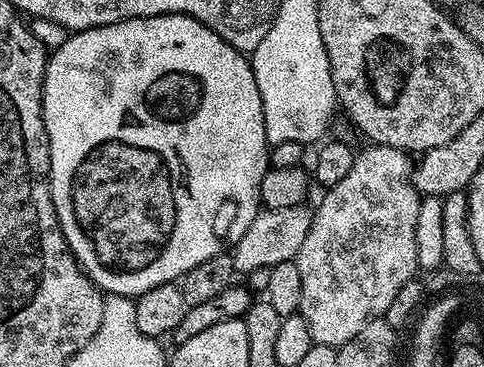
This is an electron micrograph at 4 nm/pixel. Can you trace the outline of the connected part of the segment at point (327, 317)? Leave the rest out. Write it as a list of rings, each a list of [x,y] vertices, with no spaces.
[[[371,144],[364,152],[360,151],[356,155],[353,170],[349,170],[349,174],[345,174],[345,178],[341,178],[341,182],[326,189],[322,193],[324,195],[323,201],[317,206],[314,205],[309,234],[305,234],[305,242],[301,242],[301,250],[294,259],[297,270],[301,270],[301,306],[298,315],[305,318],[314,343],[338,348],[339,345],[349,342],[349,338],[356,336],[361,330],[361,326],[365,326],[371,320],[386,317],[393,298],[397,298],[397,290],[401,290],[401,286],[405,286],[405,282],[416,279],[417,273],[420,271],[417,262],[417,210],[419,209],[421,193],[415,189],[415,183],[411,181],[412,171],[413,160],[408,153],[397,150],[393,146]]]

